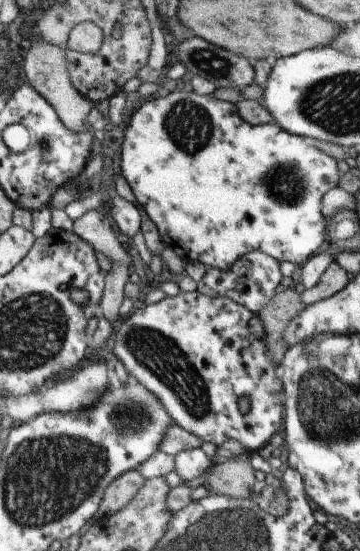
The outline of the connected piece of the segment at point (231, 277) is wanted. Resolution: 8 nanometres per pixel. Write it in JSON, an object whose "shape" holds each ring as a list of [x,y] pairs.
{"shape":[[[257,249],[238,258],[229,270],[209,267],[198,282],[197,291],[212,297],[227,297],[248,308],[252,313],[259,313],[277,294],[277,288],[284,277],[279,269],[279,261],[270,254]]]}

